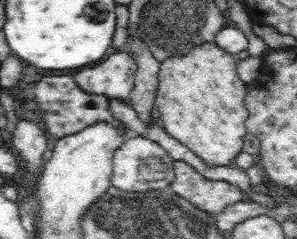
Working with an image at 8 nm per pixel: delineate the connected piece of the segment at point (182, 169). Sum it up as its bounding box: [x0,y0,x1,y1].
[168,160,242,214]

